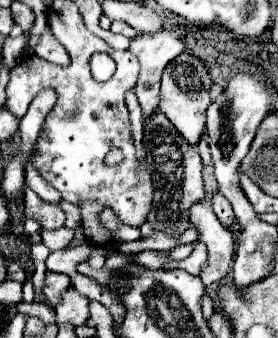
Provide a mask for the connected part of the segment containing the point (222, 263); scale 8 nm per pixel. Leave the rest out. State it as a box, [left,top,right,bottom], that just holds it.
[190,203,234,287]

